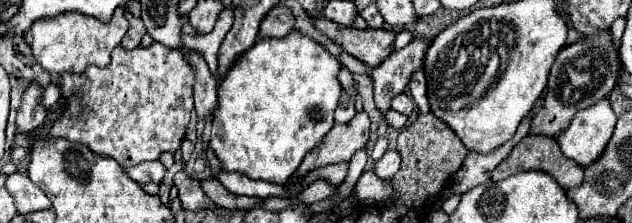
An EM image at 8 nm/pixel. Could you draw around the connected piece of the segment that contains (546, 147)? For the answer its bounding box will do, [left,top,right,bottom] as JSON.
[491,134,583,190]

